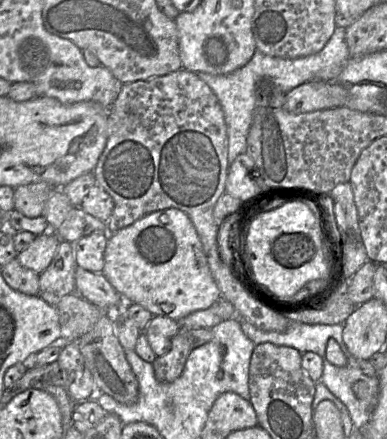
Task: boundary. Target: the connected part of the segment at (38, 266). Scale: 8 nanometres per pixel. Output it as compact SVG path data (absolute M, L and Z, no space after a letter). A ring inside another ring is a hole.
M48 230L36 236L26 249L17 254L16 259L22 266L40 274L50 265L60 241L55 231Z

